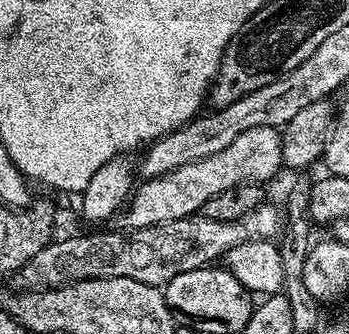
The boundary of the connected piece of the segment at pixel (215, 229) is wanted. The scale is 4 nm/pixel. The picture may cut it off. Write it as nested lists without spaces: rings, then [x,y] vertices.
[[[264,204],[253,208],[249,216],[241,220],[222,222],[202,216],[192,216],[159,222],[155,226],[131,228],[128,234],[119,230],[107,230],[104,234],[79,234],[68,242],[52,240],[21,271],[22,289],[27,292],[55,290],[59,286],[70,286],[72,282],[97,280],[98,278],[128,278],[141,280],[141,284],[166,287],[173,276],[181,272],[193,272],[203,266],[218,263],[237,244],[246,242],[269,242],[278,239],[285,218],[275,206]]]

